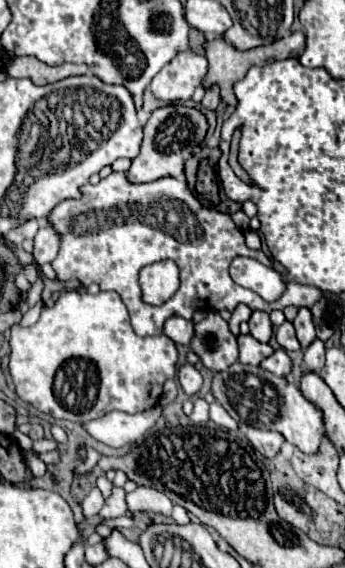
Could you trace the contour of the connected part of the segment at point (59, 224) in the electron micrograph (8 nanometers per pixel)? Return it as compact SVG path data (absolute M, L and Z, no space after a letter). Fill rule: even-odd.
M112 171L98 185L90 185L90 183L84 185L80 199L66 199L66 201L58 203L46 219L48 219L48 223L52 223L52 227L60 235L60 251L52 263L58 279L60 281L80 279L84 287L88 287L90 283L98 283L102 291L116 291L124 299L128 313L130 313L131 325L138 335L160 335L164 321L168 317L178 315L184 319L192 319L196 309L228 309L232 313L238 303L246 303L254 311L258 309L258 311L270 313L274 309L284 309L288 305L312 307L316 301L320 301L324 297L324 293L320 289L310 287L310 285L298 285L298 283L288 283L284 295L274 303L264 301L260 295L256 295L250 289L240 289L230 279L230 273L228 273L230 261L236 255L252 257L252 259L260 261L262 265L272 265L272 261L262 251L248 249L244 243L242 231L234 225L230 215L220 213L210 207L202 207L198 203L198 199L190 193L186 181L180 181L180 179L158 179L152 183L138 185L138 183L128 183L124 173ZM160 259L172 259L178 265L180 287L166 303L162 303L160 307L152 307L142 301L138 273L142 267L146 267L154 261L160 261Z

